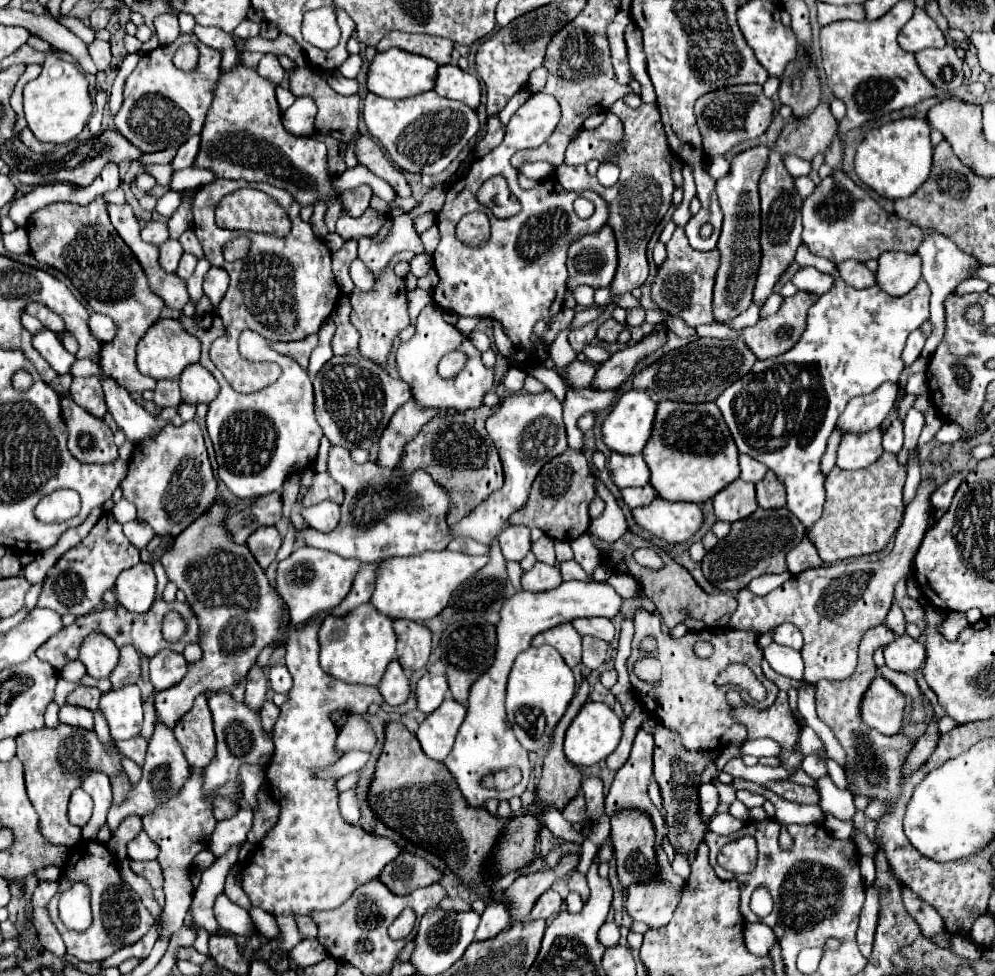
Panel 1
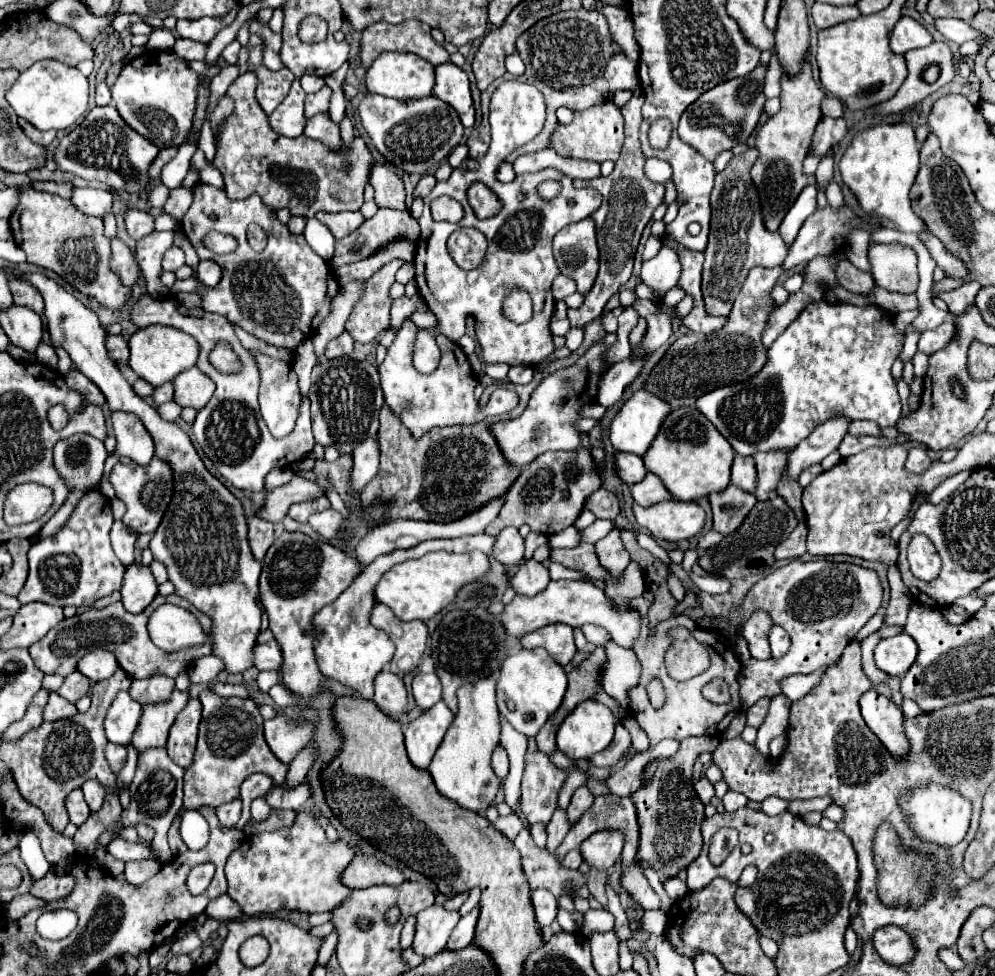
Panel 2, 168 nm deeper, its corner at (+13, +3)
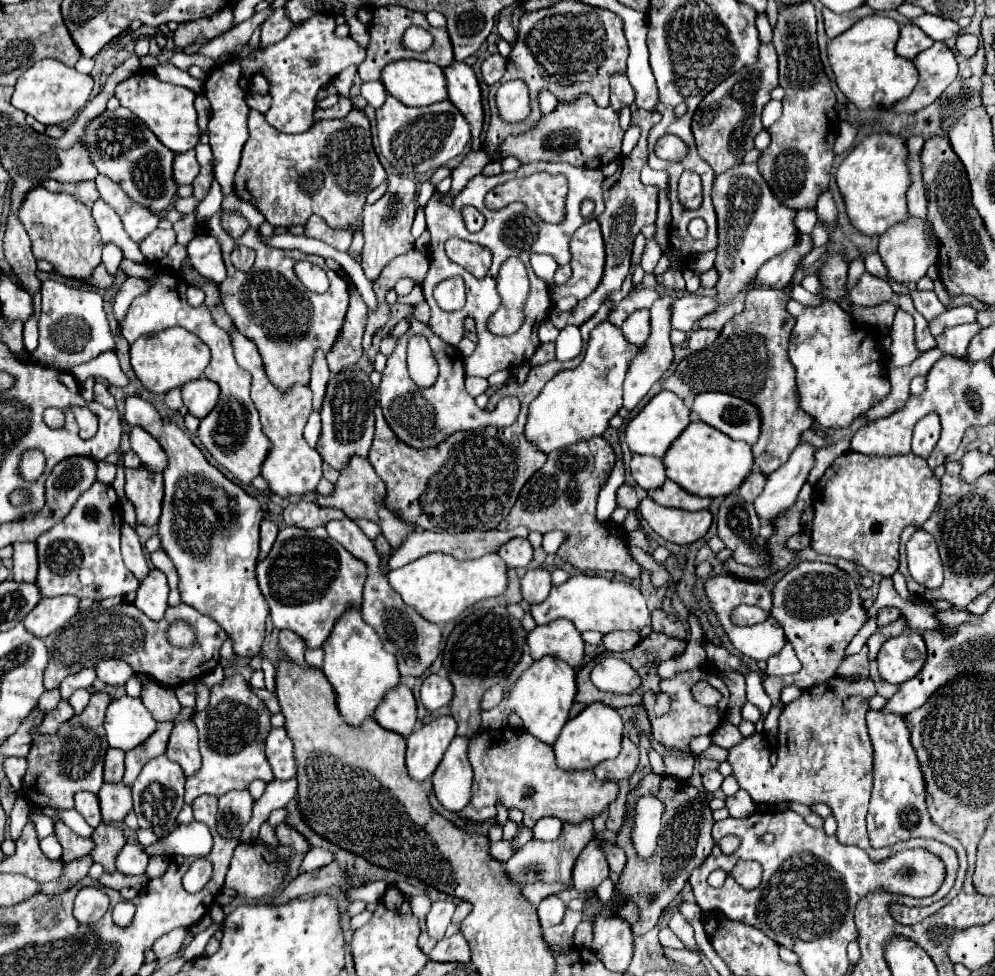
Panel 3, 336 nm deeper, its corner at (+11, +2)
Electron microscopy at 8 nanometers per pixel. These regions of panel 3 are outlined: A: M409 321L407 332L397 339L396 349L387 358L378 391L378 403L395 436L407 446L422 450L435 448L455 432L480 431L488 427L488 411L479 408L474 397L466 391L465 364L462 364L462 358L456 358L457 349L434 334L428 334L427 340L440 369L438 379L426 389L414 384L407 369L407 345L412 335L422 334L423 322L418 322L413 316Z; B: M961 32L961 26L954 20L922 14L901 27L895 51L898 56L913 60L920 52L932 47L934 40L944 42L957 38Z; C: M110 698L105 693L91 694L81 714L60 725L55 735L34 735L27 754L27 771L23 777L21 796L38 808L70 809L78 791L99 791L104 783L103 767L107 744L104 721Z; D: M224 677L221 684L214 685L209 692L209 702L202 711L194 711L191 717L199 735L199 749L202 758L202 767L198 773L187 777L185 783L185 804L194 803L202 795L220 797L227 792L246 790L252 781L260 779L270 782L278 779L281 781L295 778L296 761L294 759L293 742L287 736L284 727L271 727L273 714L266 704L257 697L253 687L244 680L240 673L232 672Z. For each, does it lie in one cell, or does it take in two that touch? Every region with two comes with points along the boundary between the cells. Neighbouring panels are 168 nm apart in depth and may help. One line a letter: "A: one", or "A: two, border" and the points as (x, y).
A: one
B: two, border (909, 23), (912, 22), (917, 25), (934, 39)
C: one
D: two, border (271, 727), (265, 739), (264, 752), (275, 778)

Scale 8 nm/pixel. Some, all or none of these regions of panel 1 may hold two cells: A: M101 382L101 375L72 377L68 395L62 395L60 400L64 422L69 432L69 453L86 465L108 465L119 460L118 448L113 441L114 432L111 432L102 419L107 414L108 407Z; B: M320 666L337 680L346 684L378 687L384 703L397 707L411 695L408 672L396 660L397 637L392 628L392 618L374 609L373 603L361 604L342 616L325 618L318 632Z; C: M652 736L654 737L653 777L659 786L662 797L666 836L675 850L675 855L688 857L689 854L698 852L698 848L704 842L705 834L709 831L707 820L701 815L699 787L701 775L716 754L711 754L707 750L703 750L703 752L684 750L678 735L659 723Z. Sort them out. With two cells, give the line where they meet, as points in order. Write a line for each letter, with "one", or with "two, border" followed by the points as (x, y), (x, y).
A: two, border (69, 394), (77, 404), (101, 419)
B: two, border (395, 660), (393, 659), (388, 664), (379, 686)
C: one

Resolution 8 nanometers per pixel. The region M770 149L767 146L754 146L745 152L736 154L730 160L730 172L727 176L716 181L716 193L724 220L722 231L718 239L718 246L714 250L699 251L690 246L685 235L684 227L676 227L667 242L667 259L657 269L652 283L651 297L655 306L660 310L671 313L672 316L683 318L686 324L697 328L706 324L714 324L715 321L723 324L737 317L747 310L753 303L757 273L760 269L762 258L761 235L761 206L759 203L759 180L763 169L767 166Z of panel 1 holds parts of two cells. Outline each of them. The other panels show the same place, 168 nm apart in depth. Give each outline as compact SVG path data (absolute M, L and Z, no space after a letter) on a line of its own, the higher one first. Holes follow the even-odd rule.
M754 146L736 154L730 160L730 172L716 181L716 193L724 220L716 249L720 253L720 266L714 280L712 311L715 321L723 324L747 310L753 303L757 273L762 258L761 206L759 203L759 180L767 166L770 149Z
M676 227L671 240L665 245L667 259L658 267L650 290L655 306L671 313L672 316L683 318L683 321L692 328L714 324L712 303L714 280L720 266L719 250L699 251L691 247L684 227Z

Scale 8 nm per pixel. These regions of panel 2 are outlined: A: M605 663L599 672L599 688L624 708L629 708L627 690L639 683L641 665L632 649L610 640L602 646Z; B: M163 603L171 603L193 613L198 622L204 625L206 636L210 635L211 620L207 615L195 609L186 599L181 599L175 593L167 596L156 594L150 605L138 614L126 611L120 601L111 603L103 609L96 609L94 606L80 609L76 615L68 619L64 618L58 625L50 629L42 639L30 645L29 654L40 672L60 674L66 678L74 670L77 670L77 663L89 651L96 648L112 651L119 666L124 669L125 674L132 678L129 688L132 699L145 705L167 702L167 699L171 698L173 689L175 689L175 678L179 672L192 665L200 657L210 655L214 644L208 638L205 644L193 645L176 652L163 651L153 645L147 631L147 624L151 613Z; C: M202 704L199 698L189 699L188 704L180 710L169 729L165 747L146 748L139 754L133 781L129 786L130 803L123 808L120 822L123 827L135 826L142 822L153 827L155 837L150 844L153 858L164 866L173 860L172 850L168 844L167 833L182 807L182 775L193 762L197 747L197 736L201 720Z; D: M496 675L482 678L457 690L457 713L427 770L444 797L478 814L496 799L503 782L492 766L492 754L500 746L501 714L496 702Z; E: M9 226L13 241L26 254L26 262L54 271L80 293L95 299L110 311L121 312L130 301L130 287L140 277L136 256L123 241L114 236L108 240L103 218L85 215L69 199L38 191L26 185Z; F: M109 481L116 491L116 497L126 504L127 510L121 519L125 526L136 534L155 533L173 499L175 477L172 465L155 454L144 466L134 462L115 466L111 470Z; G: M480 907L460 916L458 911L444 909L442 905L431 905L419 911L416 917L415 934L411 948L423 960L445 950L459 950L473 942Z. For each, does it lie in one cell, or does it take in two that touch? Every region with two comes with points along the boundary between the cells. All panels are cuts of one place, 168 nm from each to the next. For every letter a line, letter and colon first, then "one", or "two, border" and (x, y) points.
A: one
B: two, border (174, 678), (168, 677), (163, 673), (153, 673), (144, 678), (132, 679)
C: two, border (165, 747), (167, 754), (184, 770)
D: one
E: two, border (111, 240), (110, 266), (119, 279), (129, 288)
F: one
G: two, border (461, 917), (451, 930), (444, 947), (445, 949)

